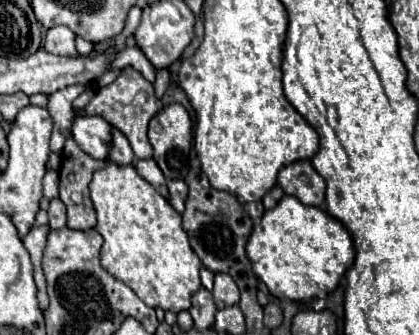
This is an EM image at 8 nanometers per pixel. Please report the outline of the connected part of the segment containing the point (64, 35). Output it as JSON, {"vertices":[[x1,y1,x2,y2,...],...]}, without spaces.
{"vertices":[[66,26,50,28,46,34,44,48,52,54,58,54,58,56,76,56,78,54,74,48,74,32]]}

